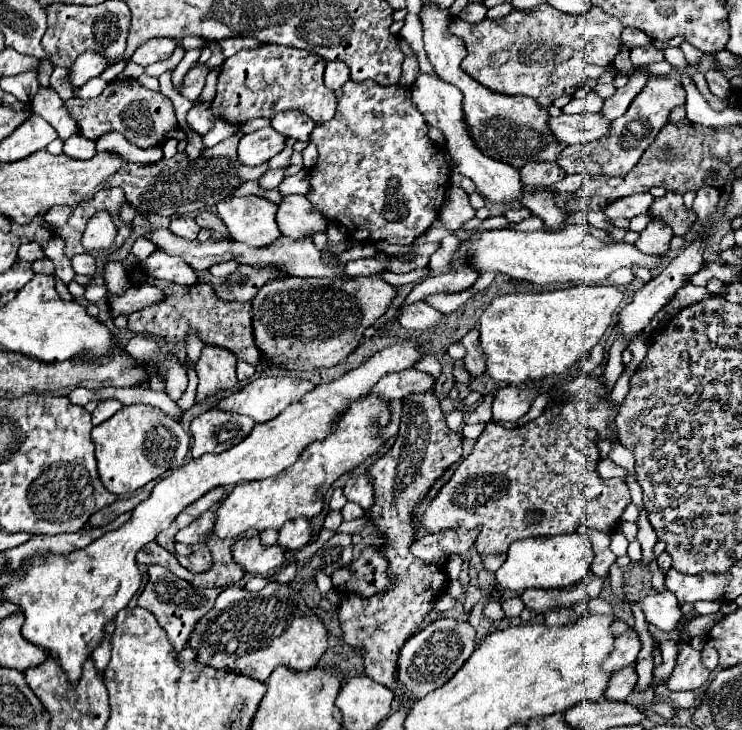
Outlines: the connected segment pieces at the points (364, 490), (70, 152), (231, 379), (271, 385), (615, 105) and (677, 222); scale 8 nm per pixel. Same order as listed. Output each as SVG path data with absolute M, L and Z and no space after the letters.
M354 475L348 479L348 483L344 485L344 495L348 497L348 501L358 503L362 509L370 509L374 503L374 491L372 491L372 483L370 477L364 475Z
M76 133L64 141L64 153L72 159L90 159L96 153L96 141Z
M204 347L196 363L196 375L200 379L196 403L202 403L236 385L236 357L228 355L228 351L220 351L220 347Z
M288 375L262 377L248 383L238 393L222 399L218 407L240 415L250 415L256 423L264 423L278 417L288 405L300 401L304 393L312 391L312 385L314 383L310 381Z
M640 69L634 71L634 73L630 75L628 83L626 83L622 89L618 89L610 99L604 101L602 115L604 115L606 119L610 119L610 121L614 121L616 117L624 115L626 109L630 107L630 103L634 101L634 97L636 97L636 95L642 91L642 87L646 85L646 81L648 81L648 71L640 71Z
M666 191L666 195L654 199L650 213L654 213L656 219L664 219L678 235L686 235L696 221L696 213L684 207L678 191Z

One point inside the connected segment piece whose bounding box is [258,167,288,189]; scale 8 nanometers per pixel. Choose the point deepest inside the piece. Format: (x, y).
(272, 179)

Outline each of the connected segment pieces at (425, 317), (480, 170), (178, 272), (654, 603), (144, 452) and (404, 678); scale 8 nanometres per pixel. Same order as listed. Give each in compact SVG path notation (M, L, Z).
M416 301L400 307L400 313L396 317L396 321L408 329L432 329L440 323L440 319L442 319L442 313L426 305L424 301Z
M420 73L418 79L414 81L414 87L412 87L412 103L422 111L422 115L426 117L426 121L430 125L444 131L446 149L450 151L452 169L466 175L468 179L472 179L476 183L476 191L480 195L484 195L486 199L490 199L494 203L520 199L520 195L524 191L524 187L520 183L520 173L512 165L508 165L504 161L498 161L498 159L492 159L476 147L472 135L468 131L468 125L464 121L462 93L456 87L452 87L450 83L440 81L438 77L430 77L430 75Z
M154 251L146 261L142 261L142 265L146 267L146 271L150 275L172 281L176 285L192 287L192 285L196 285L196 279L198 279L196 271L192 271L192 267L188 267L188 263L184 263L184 259L164 255L164 251Z
M670 591L648 595L638 605L642 607L646 621L662 631L676 631L684 621L684 613L680 611L678 599Z
M150 405L122 407L108 421L92 429L92 441L96 445L98 473L104 487L116 495L132 495L152 479L162 477L172 469L184 465L188 453L190 433L186 433L180 421L172 419L164 411Z
M436 619L432 621L432 625L426 625L418 633L414 633L402 647L398 659L398 681L406 687L410 697L420 699L452 679L454 673L472 655L476 647L474 635L476 631L470 623L456 619Z

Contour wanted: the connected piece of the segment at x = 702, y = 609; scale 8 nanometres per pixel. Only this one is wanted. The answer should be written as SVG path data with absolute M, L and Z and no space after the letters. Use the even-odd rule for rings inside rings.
M698 601L698 603L694 603L694 609L700 613L700 615L706 615L706 613L716 613L716 611L720 611L720 607L722 607L722 603L720 601Z

